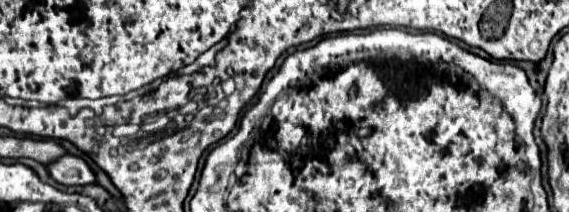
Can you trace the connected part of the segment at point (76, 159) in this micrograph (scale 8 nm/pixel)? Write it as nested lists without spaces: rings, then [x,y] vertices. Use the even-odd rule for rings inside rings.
[[[66,154],[54,160],[52,164],[48,164],[48,170],[56,182],[66,184],[66,186],[84,186],[84,184],[96,182],[92,168],[80,156]]]

